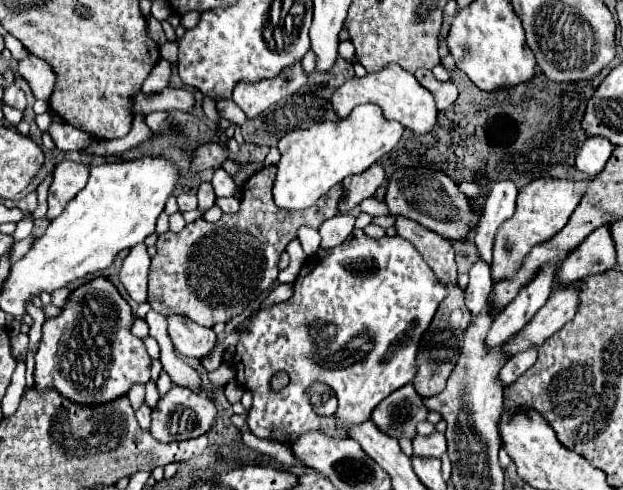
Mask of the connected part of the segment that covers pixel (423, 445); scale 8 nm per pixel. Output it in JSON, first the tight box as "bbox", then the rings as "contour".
{"bbox":[413,431,447,457],"contour":[[[435,431],[431,435],[415,435],[413,439],[413,455],[415,457],[441,457],[447,451],[445,435]]]}

